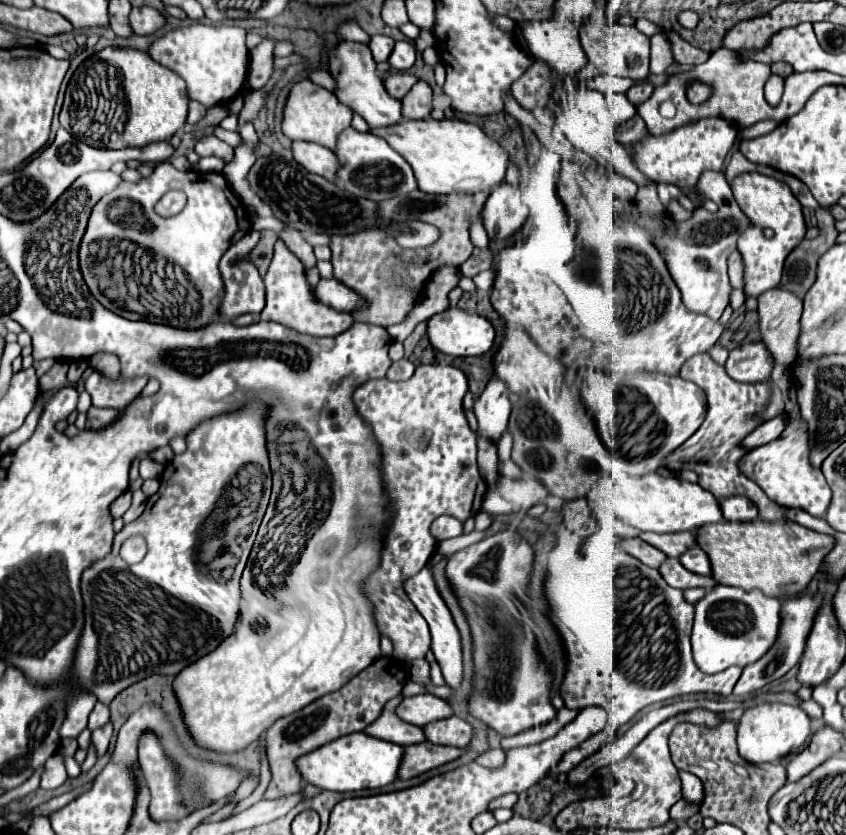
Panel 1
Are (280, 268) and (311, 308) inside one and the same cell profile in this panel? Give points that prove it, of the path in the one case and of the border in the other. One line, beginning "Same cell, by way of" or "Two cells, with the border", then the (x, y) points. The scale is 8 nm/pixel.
Same cell, by way of (290, 291)

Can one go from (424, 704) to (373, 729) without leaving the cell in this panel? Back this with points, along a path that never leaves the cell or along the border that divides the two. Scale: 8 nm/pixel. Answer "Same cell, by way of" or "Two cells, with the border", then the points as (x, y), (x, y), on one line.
Two cells, with the border (403, 697), (403, 700), (396, 708), (396, 714), (402, 720), (404, 720), (404, 722), (422, 728)

